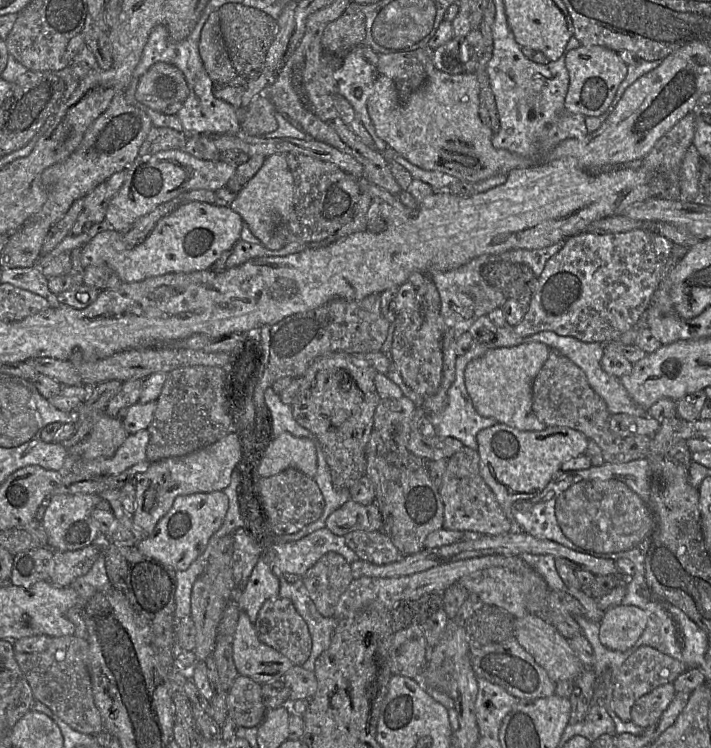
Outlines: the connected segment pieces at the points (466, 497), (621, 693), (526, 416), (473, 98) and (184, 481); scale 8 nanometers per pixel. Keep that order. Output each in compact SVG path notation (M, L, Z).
M464 446L448 459L438 492L444 505L443 528L461 531L465 536L500 535L513 531L513 524L480 474L477 451Z
M646 645L639 647L624 661L614 677L612 708L615 714L624 722L631 721L631 709L637 699L661 685L674 683L687 668L681 661L653 647Z
M541 342L493 348L470 361L464 373L467 392L477 413L521 431L541 431L547 426L533 412L533 382L549 357L550 348Z
M435 68L408 101L401 103L393 80L378 74L367 109L377 136L398 156L426 171L445 173L474 184L496 175L507 175L513 169L538 164L508 150L493 147L494 133L479 116L479 91L475 73L452 75Z
M229 433L214 444L189 455L167 458L151 463L144 472L138 473L135 476L138 482L136 488L135 512L131 516L134 526L144 534L149 534L154 530L159 520L168 513L174 500L178 496L223 491L230 484L232 473L240 459L241 445L238 435L236 433Z

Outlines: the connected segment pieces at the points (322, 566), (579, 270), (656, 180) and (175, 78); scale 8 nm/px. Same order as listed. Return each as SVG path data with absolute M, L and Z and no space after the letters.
M335 552L325 554L304 575L304 585L317 610L332 618L341 595L353 580L351 564Z
M632 229L623 232L582 232L566 239L560 251L545 264L538 277L537 290L527 312L514 332L527 337L542 331L574 337L582 342L606 344L618 339L636 325L648 308L660 281L668 272L668 260L673 243L654 229Z
M688 113L667 131L652 149L641 159L642 168L647 174L650 197L680 199L679 176L682 159L692 144L695 134L695 113Z
M158 62L140 77L135 98L152 110L164 113L169 105L184 103L188 95L183 72L174 65Z

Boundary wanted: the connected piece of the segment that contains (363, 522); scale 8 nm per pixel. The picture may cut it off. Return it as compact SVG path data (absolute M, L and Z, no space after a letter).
M350 499L330 514L326 528L337 536L360 530L381 531L382 516L377 503L361 505Z

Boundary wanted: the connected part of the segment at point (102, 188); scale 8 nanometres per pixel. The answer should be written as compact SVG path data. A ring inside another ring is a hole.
M127 169L113 174L83 198L83 211L92 224L100 224L105 220L108 205L122 187L126 173Z

